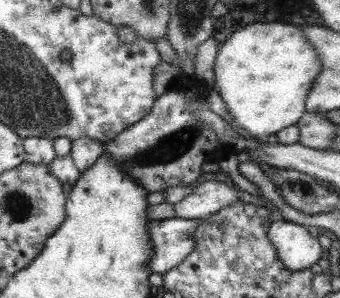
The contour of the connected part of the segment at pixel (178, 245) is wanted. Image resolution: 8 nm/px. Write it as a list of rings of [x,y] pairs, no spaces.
[[[166,218],[149,221],[149,235],[152,236],[153,258],[149,268],[153,274],[163,275],[180,265],[180,262],[196,248],[197,227],[204,219]]]

